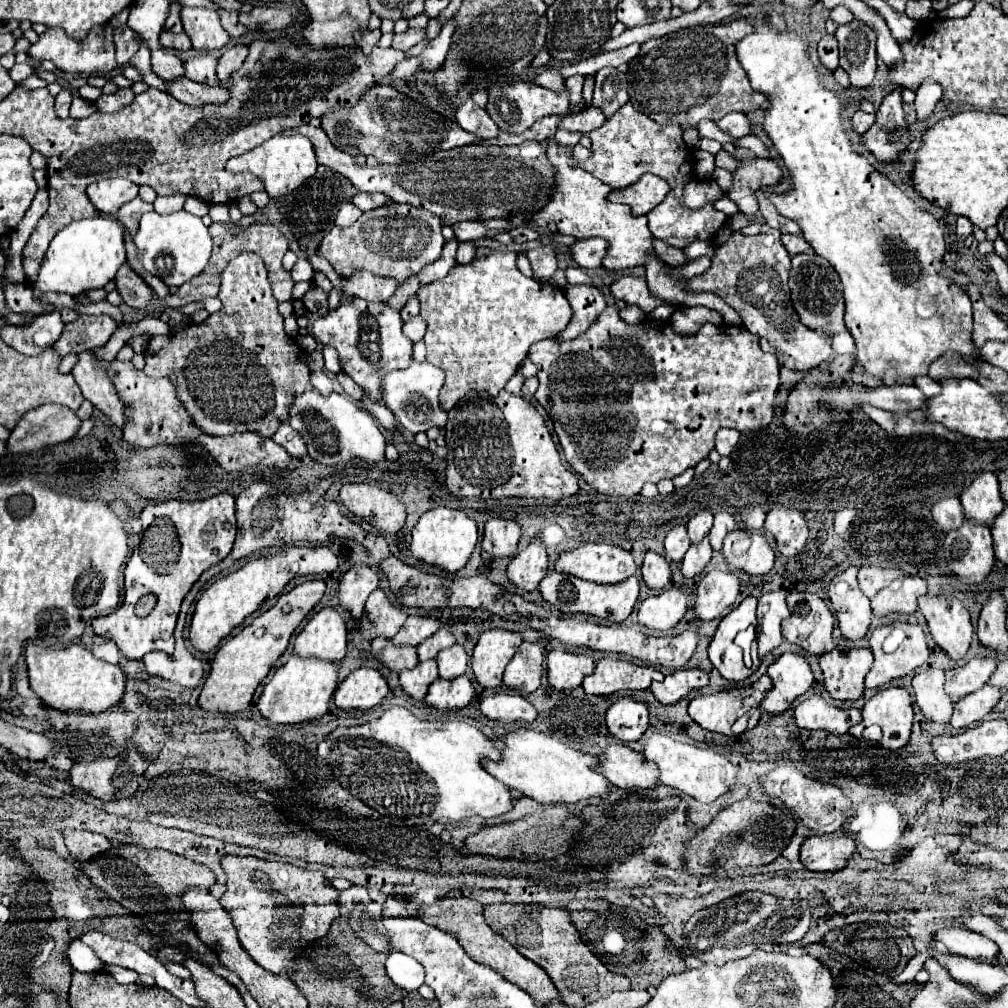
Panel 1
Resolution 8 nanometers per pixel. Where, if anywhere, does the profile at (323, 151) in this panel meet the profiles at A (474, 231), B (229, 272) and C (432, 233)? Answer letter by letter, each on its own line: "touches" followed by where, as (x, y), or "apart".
A: touches (465, 220)
B: apart
C: touches (420, 208)

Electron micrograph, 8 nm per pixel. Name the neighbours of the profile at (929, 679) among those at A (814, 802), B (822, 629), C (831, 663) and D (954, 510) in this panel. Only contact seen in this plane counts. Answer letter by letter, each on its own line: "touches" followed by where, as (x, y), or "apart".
A: apart
B: apart
C: apart
D: apart

